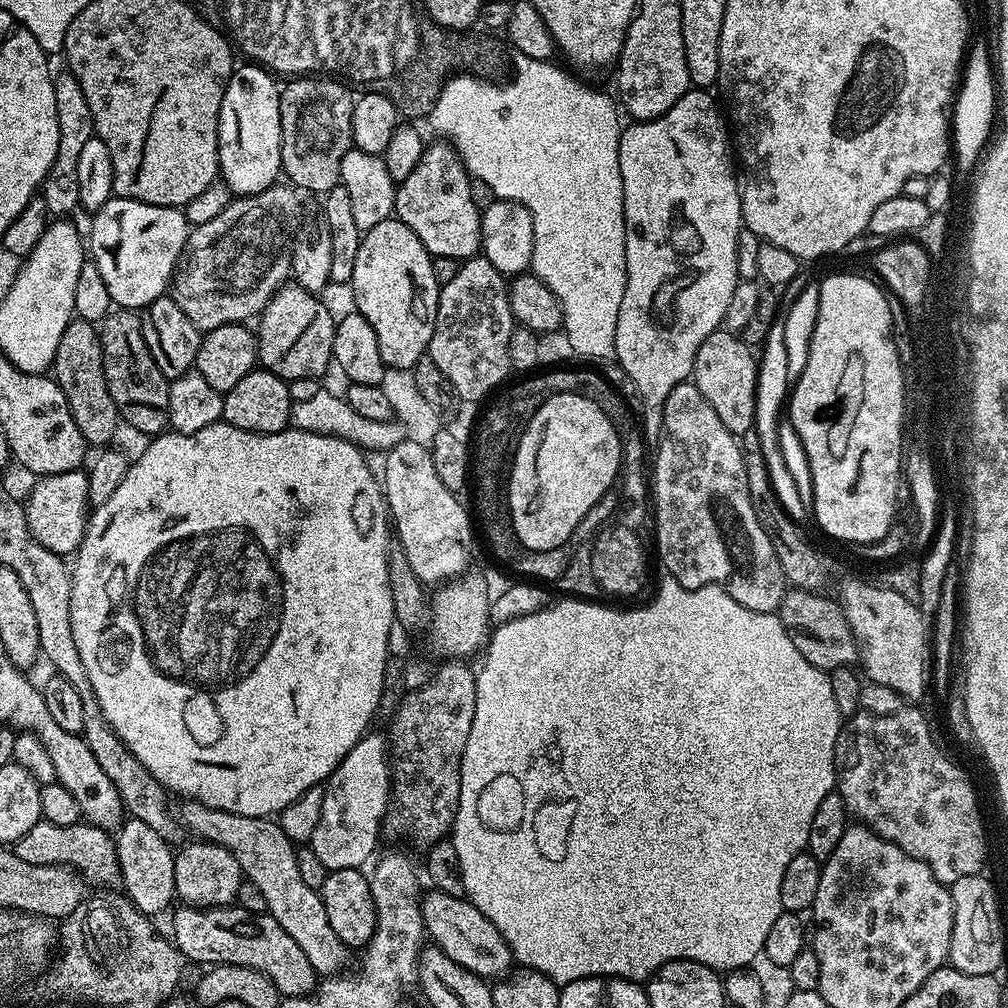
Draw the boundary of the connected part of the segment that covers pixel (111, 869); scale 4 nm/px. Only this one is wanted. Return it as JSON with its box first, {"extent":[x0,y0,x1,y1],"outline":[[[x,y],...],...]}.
{"extent":[14,819,120,886],"outline":[[[41,819],[14,845],[22,862],[35,864],[66,864],[76,869],[89,885],[116,886],[120,884],[120,867],[116,857],[115,839],[97,824],[81,822],[74,826],[54,826]]]}

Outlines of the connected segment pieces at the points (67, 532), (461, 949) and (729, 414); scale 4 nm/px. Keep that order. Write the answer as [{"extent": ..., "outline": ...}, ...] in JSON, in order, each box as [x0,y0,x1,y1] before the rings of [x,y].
[{"extent":[26,471,90,558],"outline":[[[87,471],[63,472],[53,476],[45,476],[35,481],[32,493],[26,499],[26,511],[28,513],[28,525],[38,542],[46,546],[54,554],[68,558],[79,548],[84,537],[84,528],[88,525],[90,505],[88,502],[88,474]]]},{"extent":[420,891,514,982],"outline":[[[425,891],[420,909],[427,939],[440,948],[446,958],[454,958],[458,966],[489,982],[513,971],[514,957],[510,946],[502,938],[502,934],[498,934],[494,922],[490,922],[490,918],[486,918],[486,914],[482,914],[482,910],[478,910],[478,906],[474,906],[463,895],[451,896],[448,892]]]},{"extent":[691,330,758,438],"outline":[[[721,330],[710,334],[694,358],[691,383],[695,384],[702,398],[714,406],[714,414],[737,438],[753,431],[756,423],[756,374],[758,356],[755,351],[737,333]]]}]

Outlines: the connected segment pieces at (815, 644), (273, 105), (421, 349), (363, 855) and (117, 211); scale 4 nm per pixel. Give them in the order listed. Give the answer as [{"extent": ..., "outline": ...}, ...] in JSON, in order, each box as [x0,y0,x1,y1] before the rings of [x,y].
[{"extent":[778,588,859,672],"outline":[[[792,588],[785,593],[778,615],[794,646],[811,665],[831,672],[837,668],[851,667],[859,659],[856,639],[846,622],[844,609],[833,597],[830,599],[821,593]]]},{"extent":[218,62,281,197],"outline":[[[244,62],[233,71],[224,87],[222,110],[218,118],[218,154],[220,176],[223,183],[237,197],[253,196],[271,188],[281,179],[280,139],[280,94],[273,73],[255,63]]]},{"extent":[350,218,440,369],"outline":[[[389,218],[378,222],[378,226],[374,226],[369,232],[363,233],[358,246],[358,258],[354,261],[354,274],[350,281],[350,289],[352,288],[352,300],[355,311],[362,314],[362,318],[366,318],[366,322],[370,322],[370,326],[374,326],[374,334],[378,334],[378,351],[382,353],[382,362],[385,369],[387,368],[407,368],[413,369],[418,361],[423,358],[428,350],[428,343],[434,334],[434,322],[436,321],[436,311],[438,310],[438,298],[440,297],[440,284],[435,281],[434,271],[432,267],[433,255],[426,250],[426,246],[422,246],[422,242],[418,238],[418,234],[414,234],[414,230],[410,230],[410,226],[406,226],[400,220]]]},{"extent":[310,730,392,869],"outline":[[[375,730],[369,731],[364,737],[356,743],[354,750],[350,750],[350,754],[346,754],[346,758],[342,758],[342,762],[328,777],[326,783],[323,785],[324,797],[322,798],[322,818],[318,818],[318,826],[312,835],[310,846],[314,850],[314,854],[318,854],[319,860],[329,869],[334,868],[358,868],[363,869],[364,863],[368,859],[373,859],[372,851],[376,848],[376,843],[382,840],[382,825],[384,822],[384,815],[388,809],[388,798],[392,790],[392,765],[390,763],[390,745],[383,735],[379,736]]]},{"extent":[90,200,190,310],"outline":[[[107,200],[91,217],[92,244],[90,240],[90,260],[98,266],[102,279],[106,281],[106,290],[110,290],[113,305],[124,310],[143,310],[150,302],[169,291],[172,277],[184,255],[184,246],[188,243],[190,225],[179,208],[154,206],[137,200]]]}]

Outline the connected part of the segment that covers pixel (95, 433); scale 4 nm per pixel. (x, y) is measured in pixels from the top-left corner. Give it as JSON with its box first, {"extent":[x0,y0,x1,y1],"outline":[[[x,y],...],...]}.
{"extent":[54,318,122,445],"outline":[[[73,318],[66,326],[62,334],[62,342],[58,342],[54,379],[62,390],[62,394],[66,394],[70,414],[82,434],[85,445],[111,445],[112,439],[116,436],[116,427],[121,427],[122,421],[120,411],[114,406],[114,398],[110,398],[110,386],[106,382],[100,333],[93,321]]]}

